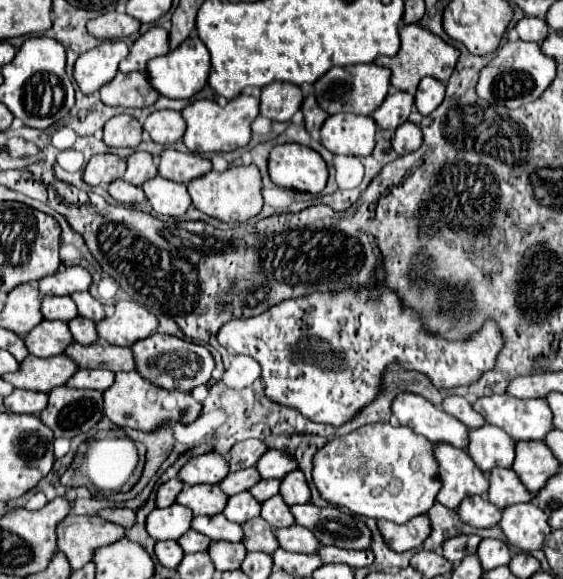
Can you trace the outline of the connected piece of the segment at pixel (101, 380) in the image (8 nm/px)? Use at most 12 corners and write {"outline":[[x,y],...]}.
{"outline":[[79,369],[65,385],[105,391],[115,373]]}

